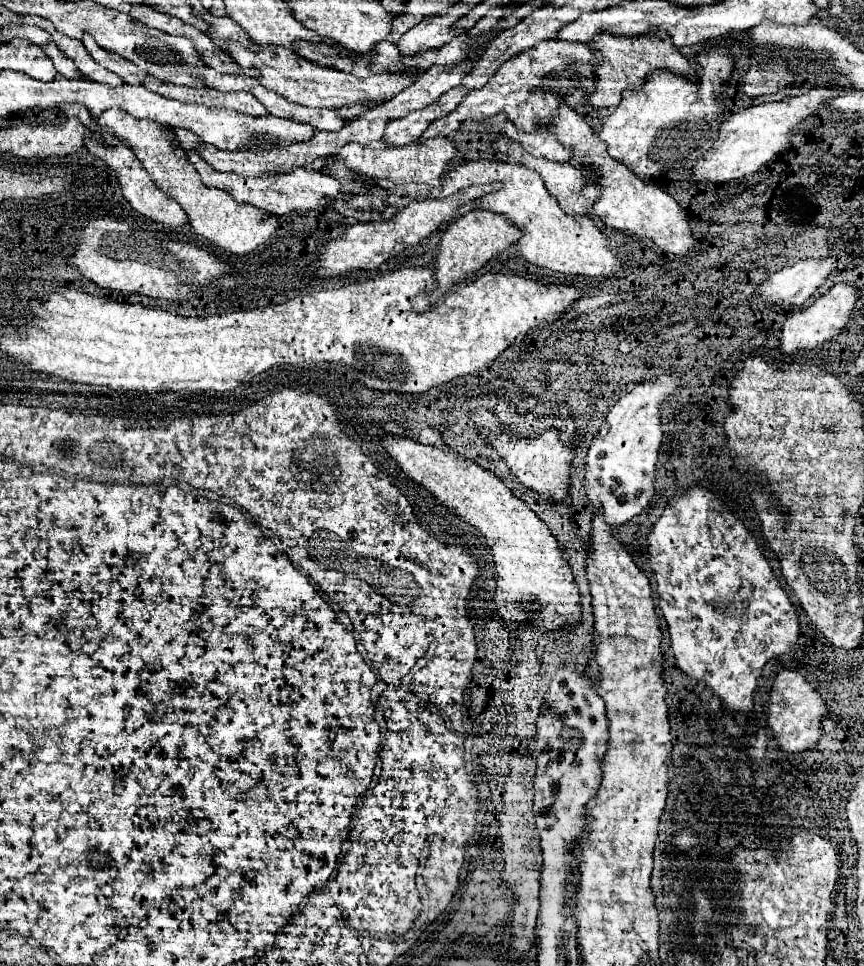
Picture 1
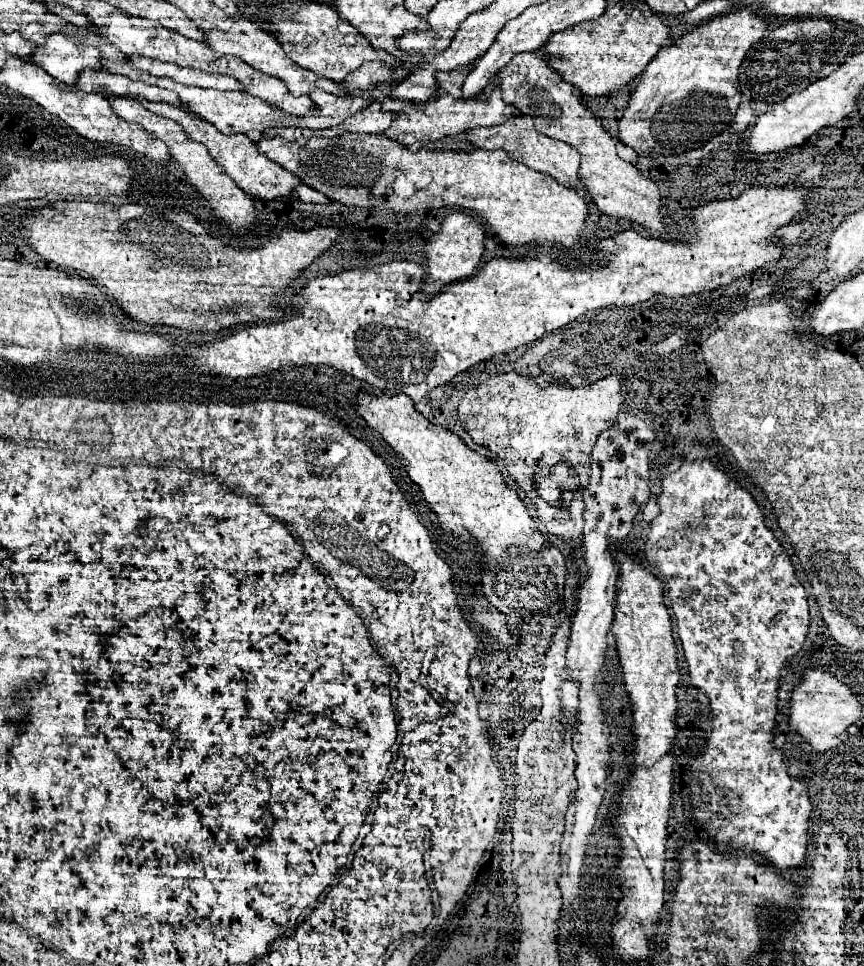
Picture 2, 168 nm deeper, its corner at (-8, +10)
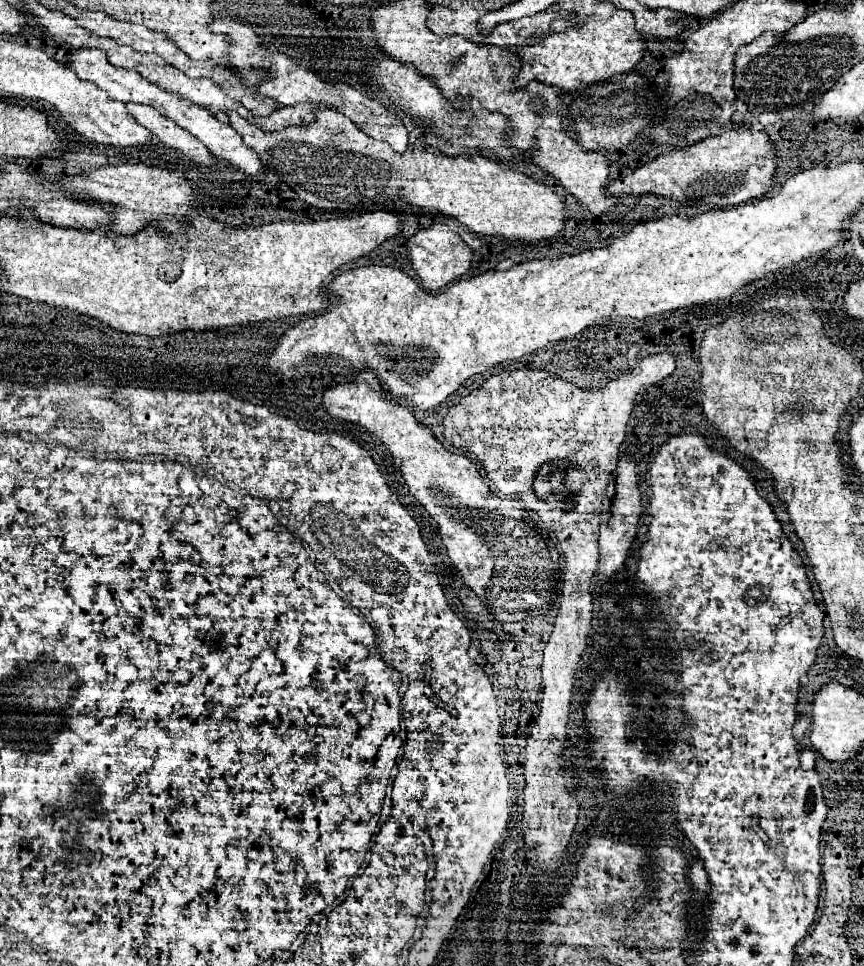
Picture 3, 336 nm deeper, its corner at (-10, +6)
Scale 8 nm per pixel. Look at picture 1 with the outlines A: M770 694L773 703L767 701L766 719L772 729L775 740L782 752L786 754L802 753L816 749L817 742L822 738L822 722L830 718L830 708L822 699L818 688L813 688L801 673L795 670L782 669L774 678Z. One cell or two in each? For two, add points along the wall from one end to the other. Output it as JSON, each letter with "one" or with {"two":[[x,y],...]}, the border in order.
{"A":"one"}

